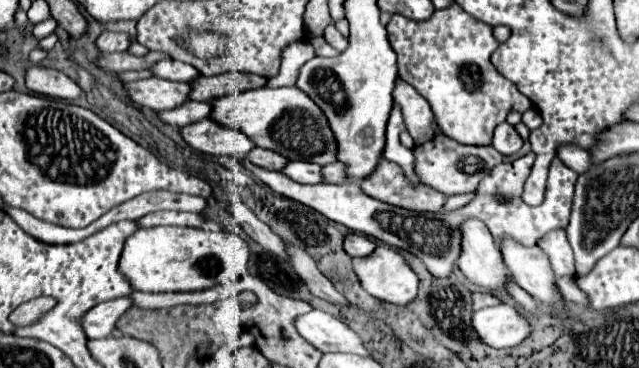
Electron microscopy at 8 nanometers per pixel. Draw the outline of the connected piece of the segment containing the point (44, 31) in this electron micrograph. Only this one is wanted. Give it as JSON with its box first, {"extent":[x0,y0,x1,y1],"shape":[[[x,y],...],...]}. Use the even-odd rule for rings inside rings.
{"extent":[32,17,56,39],"shape":[[[50,17],[50,19],[46,19],[46,21],[38,23],[38,25],[34,25],[34,31],[32,31],[32,33],[34,33],[34,37],[42,39],[42,37],[50,35],[54,29],[56,29],[56,21]]]}

